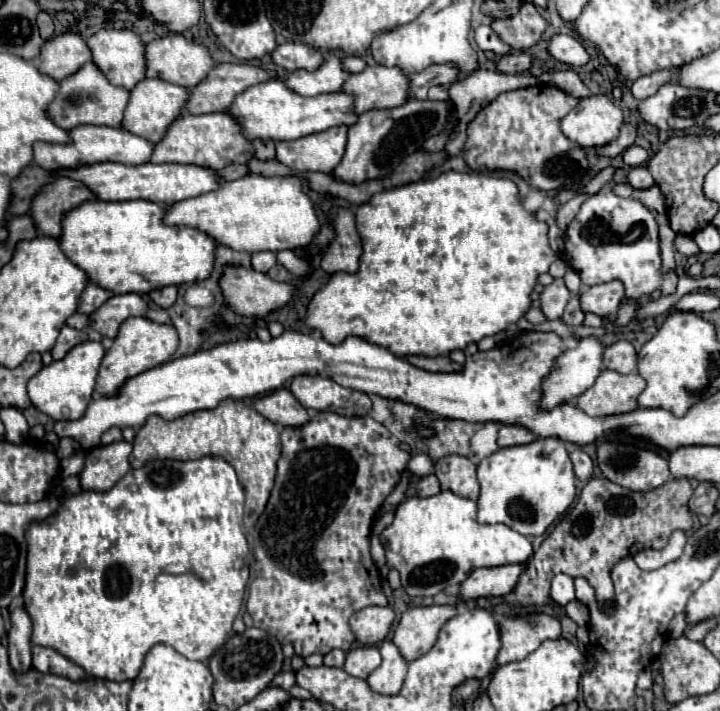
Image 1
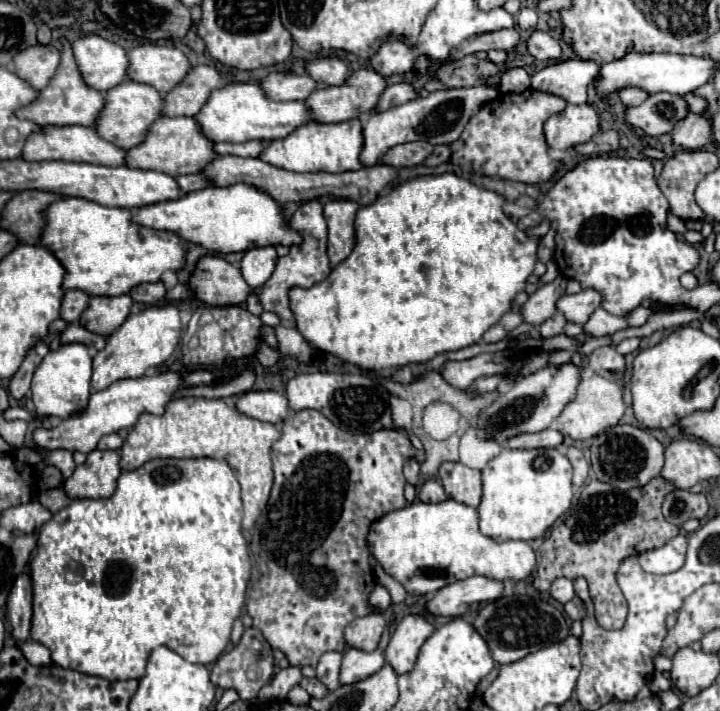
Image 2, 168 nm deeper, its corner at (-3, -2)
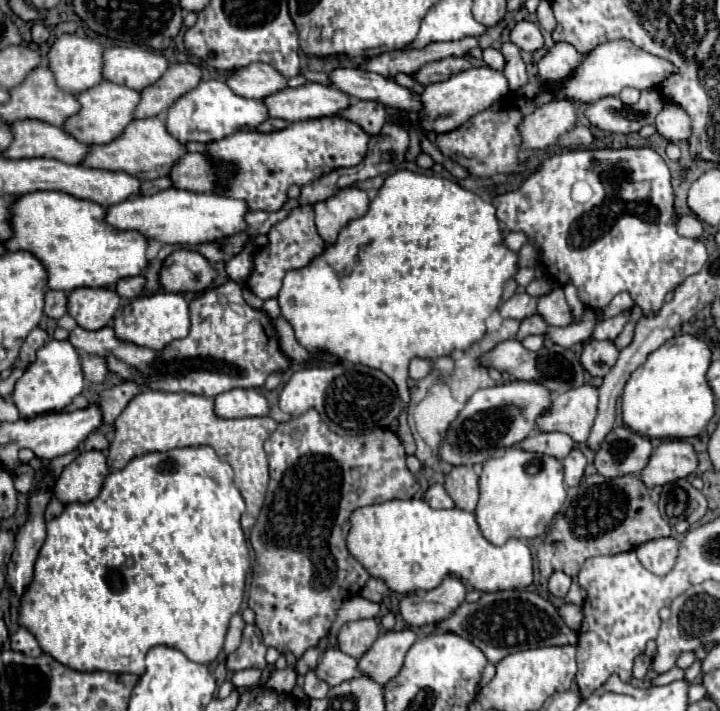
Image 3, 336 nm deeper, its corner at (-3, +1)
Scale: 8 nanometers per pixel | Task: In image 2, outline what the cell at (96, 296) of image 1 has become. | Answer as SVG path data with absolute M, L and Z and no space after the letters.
M66 291L60 305L60 319L64 319L66 323L76 323L82 311L88 307L88 301L90 297L84 291Z

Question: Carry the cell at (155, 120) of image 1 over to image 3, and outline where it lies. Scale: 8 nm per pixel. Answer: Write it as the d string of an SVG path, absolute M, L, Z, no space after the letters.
M100 82L100 86L92 86L92 90L84 90L80 94L80 104L82 110L80 114L76 114L76 118L68 118L68 122L64 124L64 128L70 134L76 134L76 138L80 138L80 142L92 142L92 144L108 144L112 140L116 140L124 128L134 120L134 110L140 102L140 92L128 88L128 86L120 86L114 82Z

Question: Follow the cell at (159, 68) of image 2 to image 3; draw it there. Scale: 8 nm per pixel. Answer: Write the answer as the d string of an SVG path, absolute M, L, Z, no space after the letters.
M114 46L104 52L104 74L108 74L108 80L132 90L156 84L168 68L170 62L164 54L140 46Z

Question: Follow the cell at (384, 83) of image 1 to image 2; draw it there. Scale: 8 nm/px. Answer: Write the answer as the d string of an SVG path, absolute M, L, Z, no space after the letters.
M358 69L352 73L352 77L348 79L346 85L316 89L316 93L312 93L312 97L306 97L304 101L308 101L308 109L312 109L312 113L316 113L316 121L340 123L340 121L358 117L358 113L372 111L374 105L378 103L378 95L384 91L384 87L386 87L386 81L382 79L382 75L374 73L372 69Z

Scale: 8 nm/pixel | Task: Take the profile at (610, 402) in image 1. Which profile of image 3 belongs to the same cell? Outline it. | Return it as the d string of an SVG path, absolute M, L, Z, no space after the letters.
M582 384L570 388L556 396L552 402L552 414L540 418L540 430L544 432L564 432L574 442L586 442L594 426L598 412L598 388L592 384Z

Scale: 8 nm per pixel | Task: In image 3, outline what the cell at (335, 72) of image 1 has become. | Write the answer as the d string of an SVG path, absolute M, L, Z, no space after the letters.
M254 62L244 70L236 70L226 82L232 86L232 90L236 90L236 94L244 94L244 98L256 100L264 100L288 88L288 80L274 66L264 62Z

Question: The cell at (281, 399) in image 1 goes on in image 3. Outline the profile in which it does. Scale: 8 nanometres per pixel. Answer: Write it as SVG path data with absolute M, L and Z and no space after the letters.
M254 388L242 390L230 390L224 394L218 394L214 398L216 406L214 412L220 418L248 418L248 416L268 416L270 414L270 404L268 398Z

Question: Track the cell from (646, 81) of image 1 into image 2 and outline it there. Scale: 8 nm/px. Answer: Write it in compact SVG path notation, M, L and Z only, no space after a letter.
M628 87L620 93L620 101L626 105L626 107L632 107L632 105L640 105L648 99L648 93L642 91L642 89L634 89L634 87Z

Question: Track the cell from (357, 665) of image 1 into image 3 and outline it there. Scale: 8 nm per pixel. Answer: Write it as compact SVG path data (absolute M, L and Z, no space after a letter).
M328 648L316 666L318 678L326 680L330 686L336 686L340 682L364 676L364 672L358 666L358 660L350 654L344 654L338 648Z

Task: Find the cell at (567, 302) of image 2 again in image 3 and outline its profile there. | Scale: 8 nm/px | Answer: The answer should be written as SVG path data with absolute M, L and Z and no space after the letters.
M554 288L550 294L540 298L538 314L542 314L550 326L568 326L574 322L572 310L564 298L562 288Z

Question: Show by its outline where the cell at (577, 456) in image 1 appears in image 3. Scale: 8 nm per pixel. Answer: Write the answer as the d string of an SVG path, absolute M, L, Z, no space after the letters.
M572 448L570 454L562 460L564 464L564 482L566 486L578 486L580 478L584 476L584 470L586 470L586 456L578 450L578 448Z

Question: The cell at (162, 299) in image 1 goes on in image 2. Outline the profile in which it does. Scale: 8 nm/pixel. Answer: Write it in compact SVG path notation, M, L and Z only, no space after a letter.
M148 283L148 285L136 285L136 289L130 289L128 293L136 303L158 303L166 295L166 287L162 283Z

